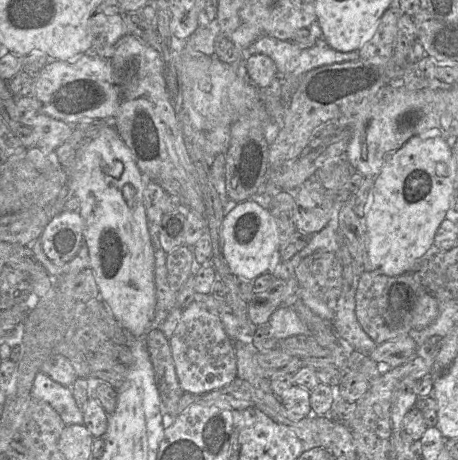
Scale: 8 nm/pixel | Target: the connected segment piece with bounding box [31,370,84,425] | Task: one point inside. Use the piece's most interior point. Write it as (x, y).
(60, 397)

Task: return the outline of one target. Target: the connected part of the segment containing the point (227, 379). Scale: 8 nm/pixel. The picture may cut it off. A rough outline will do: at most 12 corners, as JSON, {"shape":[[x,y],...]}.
{"shape":[[194,300],[169,339],[177,378],[194,395],[237,378],[233,340]]}

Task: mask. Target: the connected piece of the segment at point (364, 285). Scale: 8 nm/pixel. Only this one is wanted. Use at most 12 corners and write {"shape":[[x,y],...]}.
{"shape":[[364,271],[356,317],[377,344],[408,335],[426,291],[410,275]]}

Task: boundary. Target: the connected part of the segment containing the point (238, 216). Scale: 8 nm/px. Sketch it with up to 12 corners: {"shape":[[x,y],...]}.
{"shape":[[254,199],[221,225],[230,271],[250,281],[279,250],[277,223]]}

